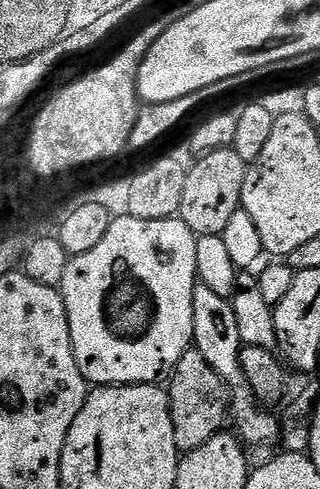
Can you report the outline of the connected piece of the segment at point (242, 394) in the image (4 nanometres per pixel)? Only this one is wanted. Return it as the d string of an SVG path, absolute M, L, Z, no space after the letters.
M200 282L194 285L192 294L192 330L194 331L193 347L204 354L204 362L212 366L230 394L229 415L232 417L232 428L243 445L275 444L280 440L280 420L273 411L267 410L258 403L246 381L244 370L240 366L240 354L244 347L240 338L240 330L236 326L236 314L232 310L230 300L214 293L208 286Z

